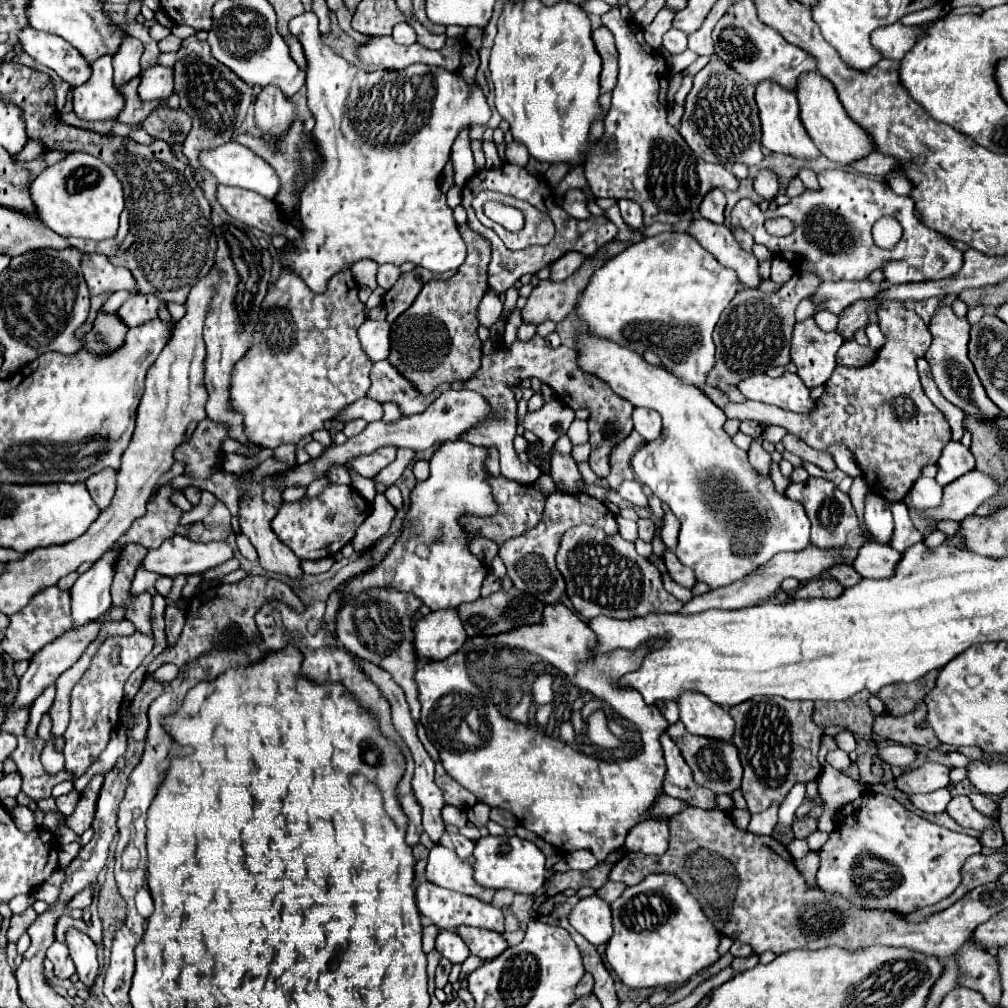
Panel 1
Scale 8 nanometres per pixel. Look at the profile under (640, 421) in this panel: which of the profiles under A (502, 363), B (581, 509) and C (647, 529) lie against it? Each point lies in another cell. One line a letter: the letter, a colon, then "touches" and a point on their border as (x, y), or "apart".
A: touches (631, 418)
B: apart
C: apart

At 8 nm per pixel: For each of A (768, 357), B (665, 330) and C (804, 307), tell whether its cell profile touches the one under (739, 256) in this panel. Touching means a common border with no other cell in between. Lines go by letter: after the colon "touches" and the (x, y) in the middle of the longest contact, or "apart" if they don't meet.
A: touches (749, 287)
B: touches (715, 257)
C: apart

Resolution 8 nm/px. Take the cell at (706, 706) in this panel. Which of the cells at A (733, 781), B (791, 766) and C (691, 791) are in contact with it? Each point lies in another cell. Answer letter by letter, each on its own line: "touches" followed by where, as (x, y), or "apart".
A: touches (702, 735)
B: touches (734, 723)
C: apart

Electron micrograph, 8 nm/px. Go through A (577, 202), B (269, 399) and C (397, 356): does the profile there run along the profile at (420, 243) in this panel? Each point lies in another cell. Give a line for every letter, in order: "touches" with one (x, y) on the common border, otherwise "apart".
A: apart
B: touches (305, 282)
C: touches (465, 245)

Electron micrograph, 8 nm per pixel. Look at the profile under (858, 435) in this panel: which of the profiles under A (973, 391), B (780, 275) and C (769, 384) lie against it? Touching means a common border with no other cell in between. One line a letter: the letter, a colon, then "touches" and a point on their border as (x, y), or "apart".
A: touches (931, 340)
B: apart
C: touches (781, 407)

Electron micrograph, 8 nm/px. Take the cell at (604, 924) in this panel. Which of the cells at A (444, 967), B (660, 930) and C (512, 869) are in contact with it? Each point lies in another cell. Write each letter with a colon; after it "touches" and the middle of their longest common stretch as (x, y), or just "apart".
A: apart
B: touches (612, 923)
C: apart

